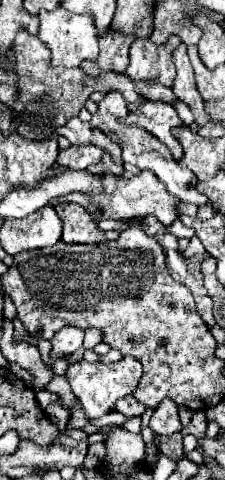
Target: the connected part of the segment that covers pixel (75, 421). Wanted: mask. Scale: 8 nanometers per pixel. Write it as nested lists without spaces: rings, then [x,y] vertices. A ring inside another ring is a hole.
[[[72,409],[70,411],[70,421],[68,421],[68,425],[66,425],[66,433],[70,433],[72,429],[84,429],[86,425],[88,425],[90,421],[86,419],[86,413],[84,413],[84,409]]]

